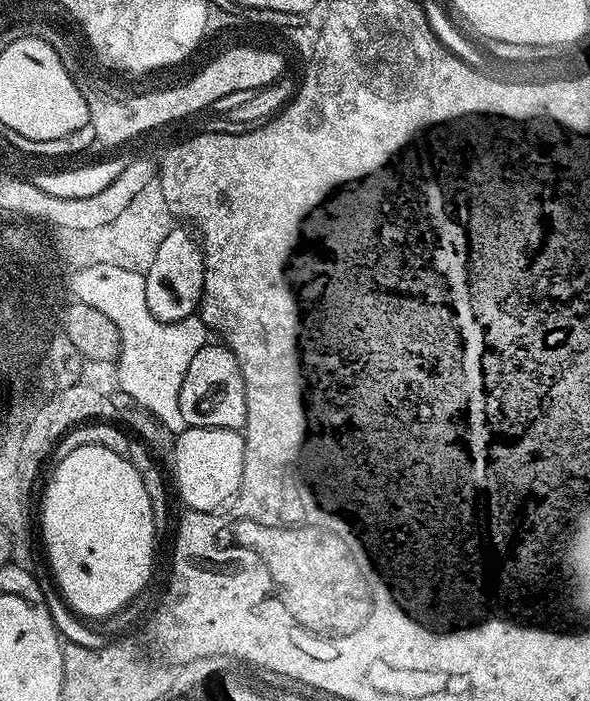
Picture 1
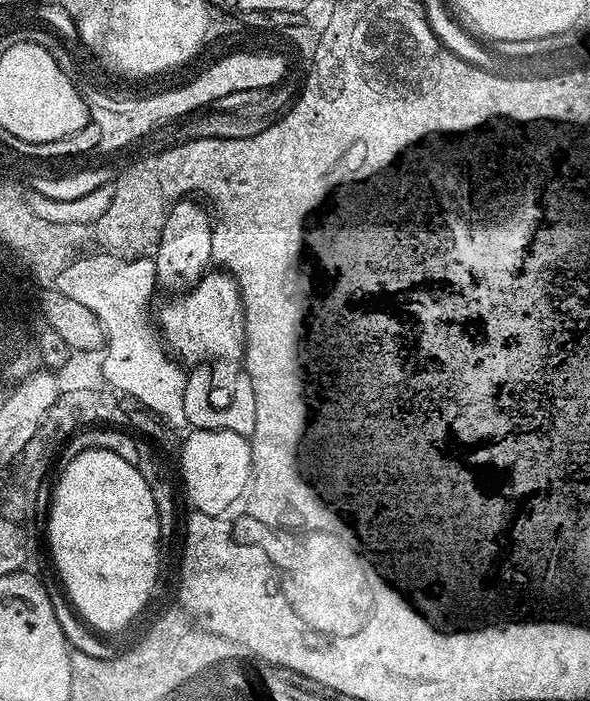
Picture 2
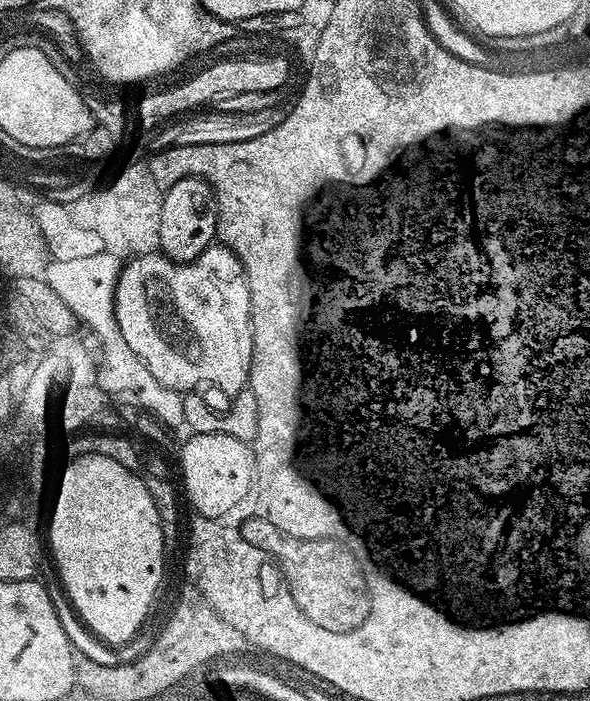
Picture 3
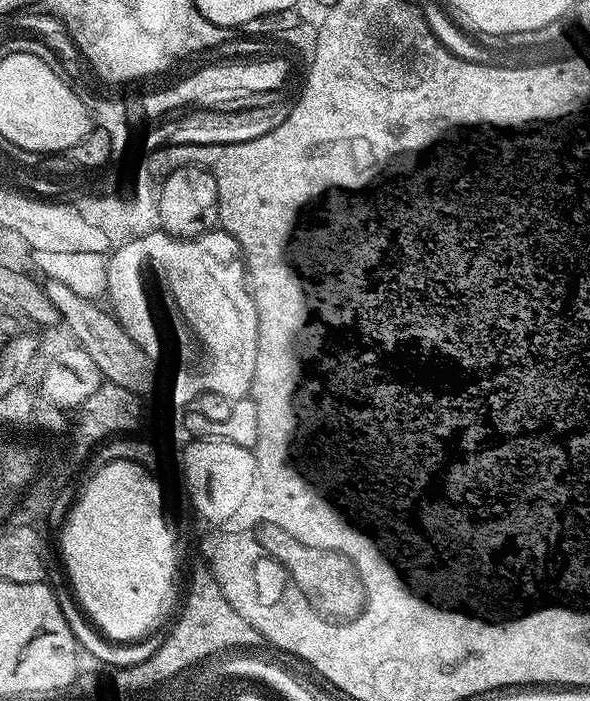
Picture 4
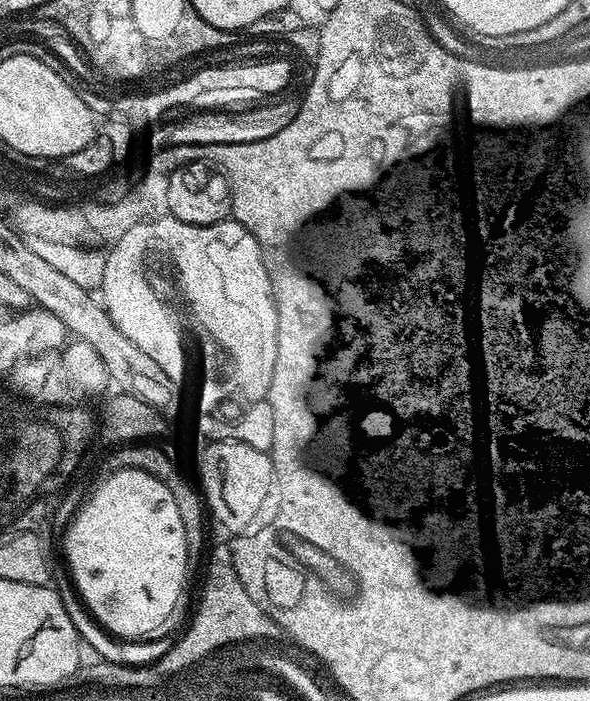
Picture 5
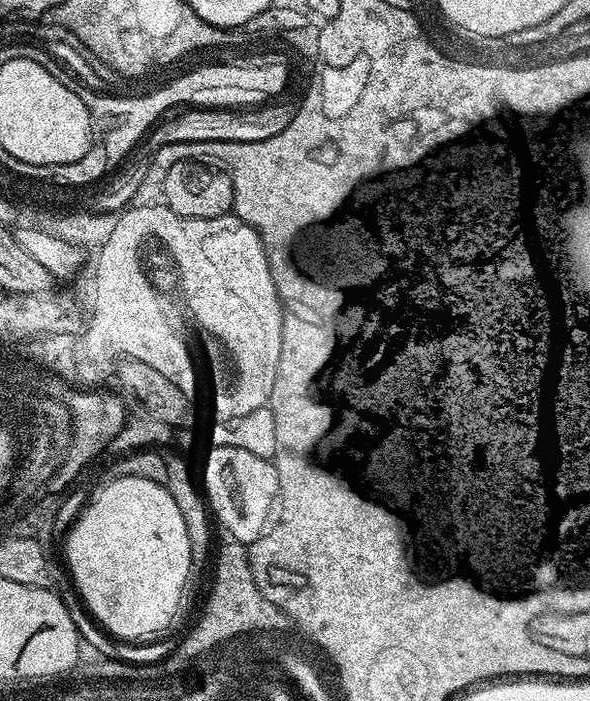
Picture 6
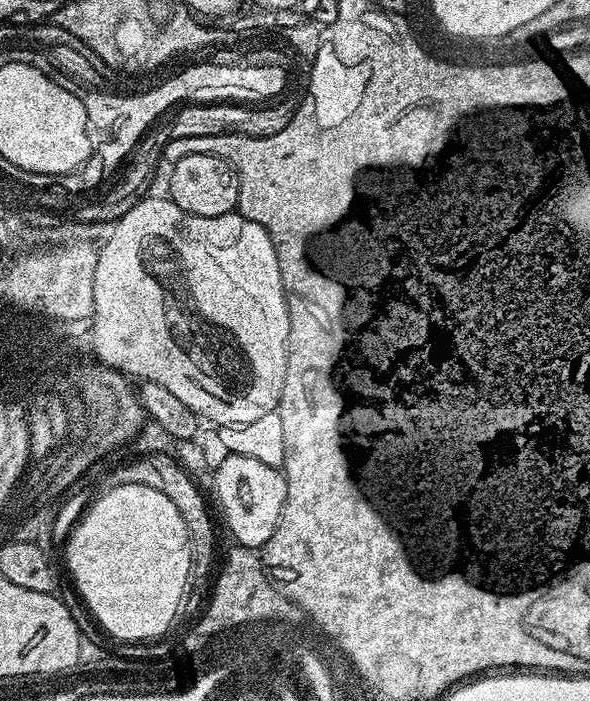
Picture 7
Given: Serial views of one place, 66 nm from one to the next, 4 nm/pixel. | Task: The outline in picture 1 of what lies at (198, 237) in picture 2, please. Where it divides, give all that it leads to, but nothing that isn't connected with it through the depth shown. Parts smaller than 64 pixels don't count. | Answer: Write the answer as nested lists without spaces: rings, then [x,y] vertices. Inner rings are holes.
[[[179,226],[169,229],[145,273],[147,308],[161,324],[180,323],[195,315],[204,293],[206,264],[201,243]]]

